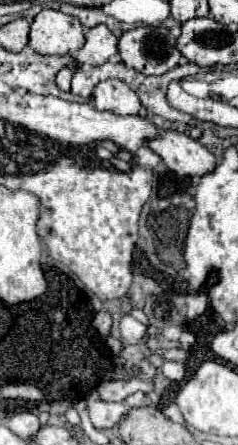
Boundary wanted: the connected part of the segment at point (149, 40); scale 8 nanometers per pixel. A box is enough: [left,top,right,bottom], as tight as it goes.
[118,27,182,75]

